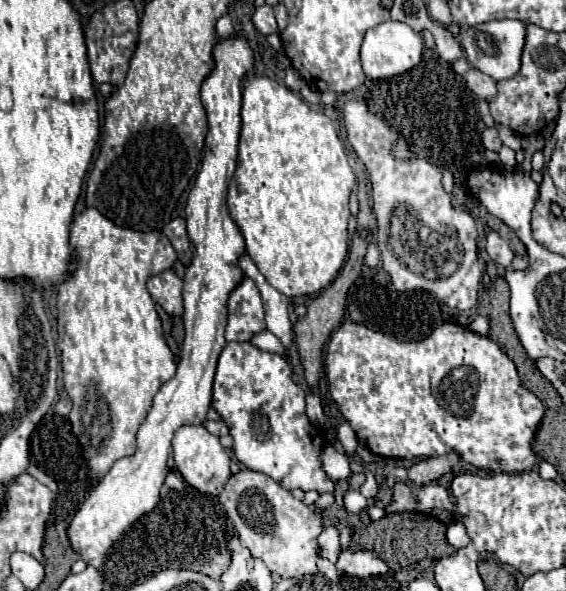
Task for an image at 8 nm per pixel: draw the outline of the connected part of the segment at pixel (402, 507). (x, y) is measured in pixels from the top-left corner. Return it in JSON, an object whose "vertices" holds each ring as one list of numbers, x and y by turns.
{"vertices":[[397,483,393,487,393,501,387,505,387,513,405,513,405,511,415,511,417,509,417,499,411,491,409,485]]}

